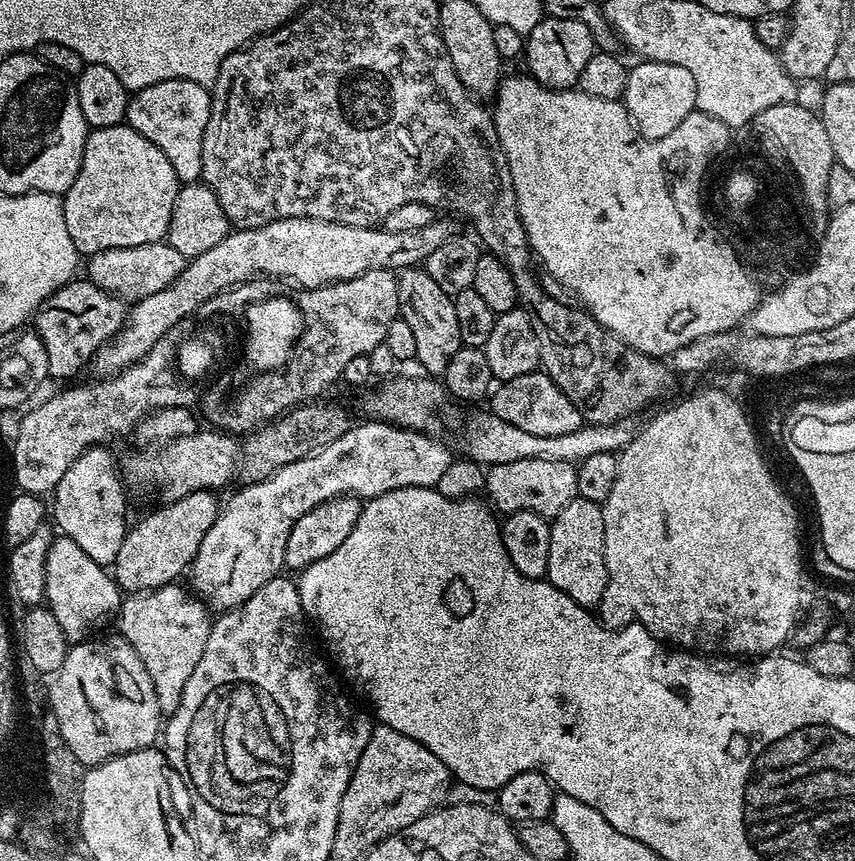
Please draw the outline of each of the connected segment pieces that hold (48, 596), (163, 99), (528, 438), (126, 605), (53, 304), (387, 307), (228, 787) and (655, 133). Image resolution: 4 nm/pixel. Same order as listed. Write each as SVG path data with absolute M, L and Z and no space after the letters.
M60 534L51 541L46 554L44 600L54 618L58 618L58 626L62 626L64 637L69 642L85 639L84 628L106 619L121 607L122 589L106 573L106 568L94 562L70 537Z
M167 80L131 93L126 123L166 154L166 162L174 166L181 185L195 184L202 177L202 138L211 113L212 97L205 85L189 80Z
M491 414L476 416L464 428L464 444L468 447L467 455L481 466L491 466L502 462L518 462L522 458L546 458L547 461L566 462L567 464L579 464L581 460L590 458L590 454L616 454L626 447L636 436L637 425L632 425L631 419L619 420L616 424L590 424L585 423L578 430L572 430L570 434L558 436L539 436L538 434L526 434L526 430L518 430L518 426L510 426L510 422L502 422L502 418Z
M173 582L152 592L129 595L118 612L119 635L132 645L138 658L142 658L142 666L146 666L150 674L150 682L154 682L154 694L164 714L178 710L182 690L186 690L190 674L194 674L198 661L202 659L214 623L213 617L208 617L210 609L207 603L193 595L187 587L180 586Z
M74 278L51 298L40 303L40 311L34 317L34 327L46 346L49 377L72 376L83 364L87 365L96 351L123 326L125 315L123 299L87 278Z
M383 268L370 270L349 280L336 280L333 284L321 284L318 288L304 288L298 297L304 329L296 342L292 353L296 355L296 376L304 376L304 392L316 392L320 397L335 380L341 379L344 368L351 360L367 356L374 346L383 344L390 322L400 314L400 295L398 294L398 276L395 271Z
M204 694L204 698L196 704L198 710L192 714L192 732L188 732L186 736L162 736L162 748L166 753L166 760L171 771L175 775L177 772L184 779L183 787L186 792L196 792L210 808L238 810L244 800L244 788L234 788L230 778L226 776L226 770L220 764L218 746L216 746L218 738L220 738L218 736L220 728L214 724L218 724L220 720L210 720L210 718L220 716L220 704L214 704L220 698L222 696L218 696L218 694Z
M644 60L632 64L628 69L626 90L622 103L628 109L636 131L647 140L666 138L690 113L697 111L696 83L694 74L682 66L674 66L657 60Z

